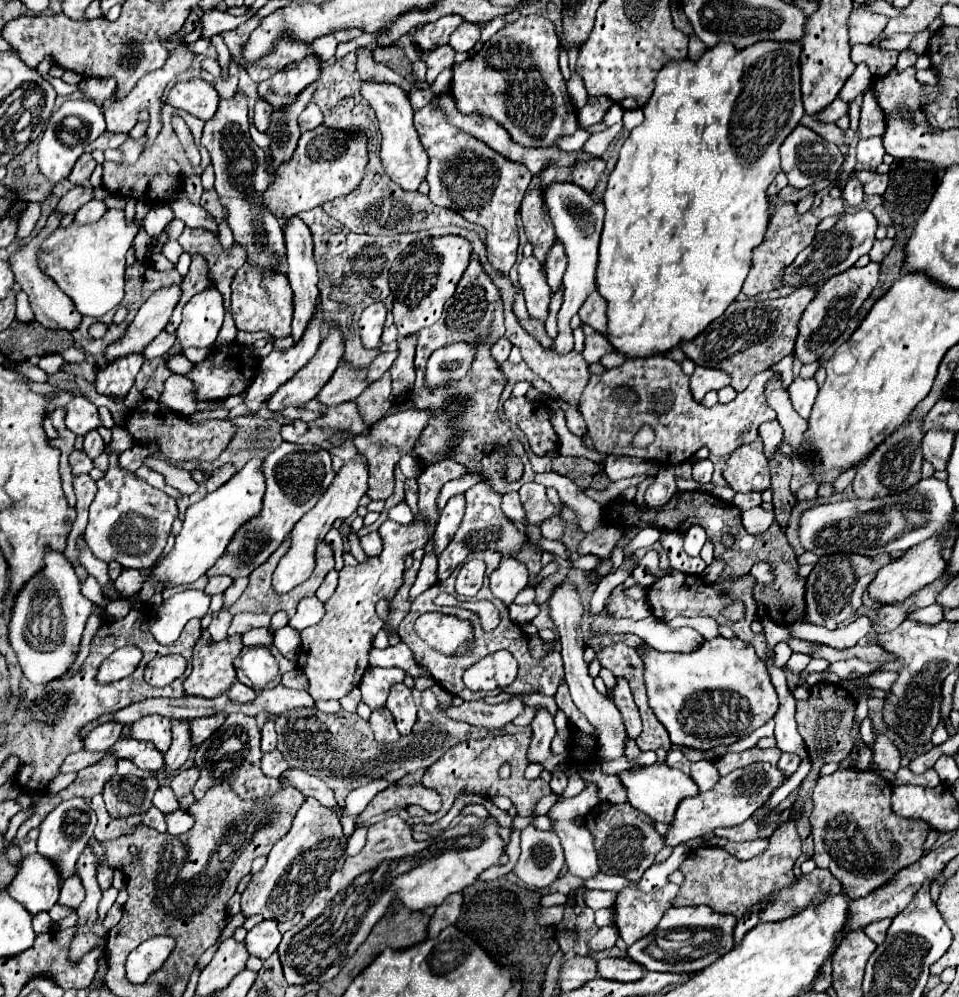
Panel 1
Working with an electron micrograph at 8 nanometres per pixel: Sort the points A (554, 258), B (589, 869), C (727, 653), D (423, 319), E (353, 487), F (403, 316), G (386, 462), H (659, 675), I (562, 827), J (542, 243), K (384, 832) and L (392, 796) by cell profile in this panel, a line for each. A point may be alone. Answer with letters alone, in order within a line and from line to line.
A
B I
C H
D F
E
G
J
K
L

